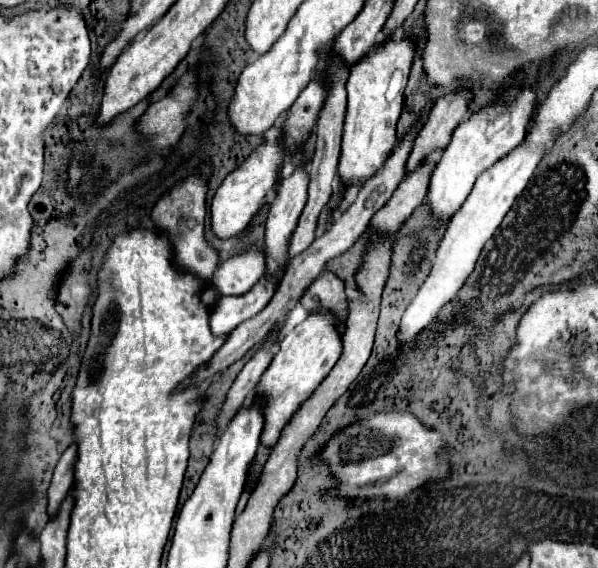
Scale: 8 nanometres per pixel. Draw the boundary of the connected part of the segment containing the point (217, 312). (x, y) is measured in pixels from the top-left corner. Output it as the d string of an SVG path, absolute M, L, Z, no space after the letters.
M286 266L274 274L262 276L246 294L222 296L210 314L212 332L230 334L238 324L258 314L272 300L278 284L284 278L284 272L286 272Z

